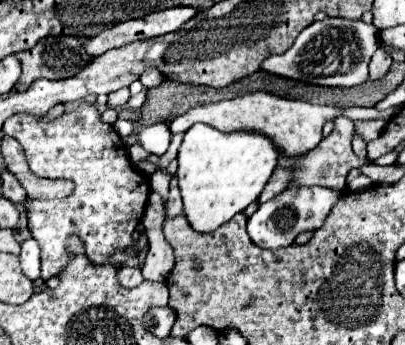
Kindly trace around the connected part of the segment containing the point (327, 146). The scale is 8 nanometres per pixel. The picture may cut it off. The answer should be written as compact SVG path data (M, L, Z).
M335 118L333 120L333 132L329 138L321 140L319 146L311 152L307 152L301 160L295 162L295 168L297 168L297 174L293 178L293 184L291 186L313 186L313 184L319 184L319 186L325 186L325 188L333 188L333 190L343 190L345 188L345 176L351 168L359 168L361 164L367 164L369 160L359 160L353 150L351 150L351 141L354 134L354 121L349 118Z

